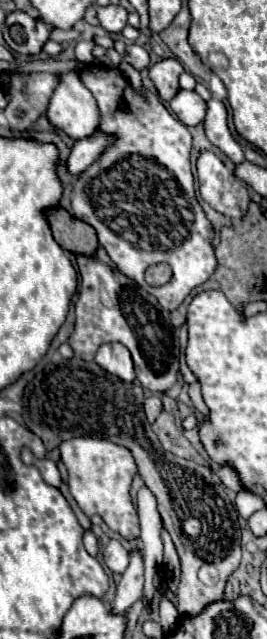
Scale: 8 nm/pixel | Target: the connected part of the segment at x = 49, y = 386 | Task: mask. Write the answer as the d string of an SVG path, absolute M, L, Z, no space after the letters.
M72 357L60 363L50 363L34 375L22 395L22 419L26 427L42 439L46 451L56 449L62 441L84 435L106 439L132 451L138 473L142 475L144 485L156 495L158 511L164 515L164 527L180 555L182 577L178 589L178 613L196 615L200 607L224 597L226 579L240 565L238 511L208 467L170 457L162 449L144 415L144 399L140 381L126 383L96 363Z

